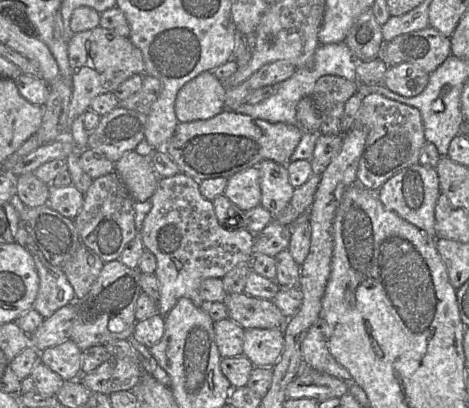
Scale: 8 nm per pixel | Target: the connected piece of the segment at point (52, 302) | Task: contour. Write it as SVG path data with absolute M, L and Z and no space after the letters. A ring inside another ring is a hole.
M22 221L14 238L30 252L38 272L39 289L32 308L46 319L61 307L74 302L77 297L62 268L50 264L45 259Z

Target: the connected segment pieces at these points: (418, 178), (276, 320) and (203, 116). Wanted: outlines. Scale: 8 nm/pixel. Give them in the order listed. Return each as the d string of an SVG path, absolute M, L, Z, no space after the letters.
M419 163L399 171L377 191L378 199L387 210L396 213L403 220L433 238L435 238L435 205L439 194L440 187L435 168L423 166Z
M246 293L228 294L223 301L229 319L246 329L283 329L286 318L273 300L266 300Z
M205 71L177 93L174 110L179 123L210 119L225 110L225 88L213 72Z

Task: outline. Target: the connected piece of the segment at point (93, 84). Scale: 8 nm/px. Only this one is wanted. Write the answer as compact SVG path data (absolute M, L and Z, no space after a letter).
M97 26L74 33L68 42L68 60L72 76L72 96L67 116L67 132L78 117L89 110L96 96L113 92L125 80L135 74L145 74L143 55L129 39L115 32Z

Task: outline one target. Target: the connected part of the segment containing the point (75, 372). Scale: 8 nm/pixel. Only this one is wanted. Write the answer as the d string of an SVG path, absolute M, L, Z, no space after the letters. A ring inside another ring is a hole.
M68 339L43 350L39 361L57 373L64 381L78 380L81 375L83 351Z

